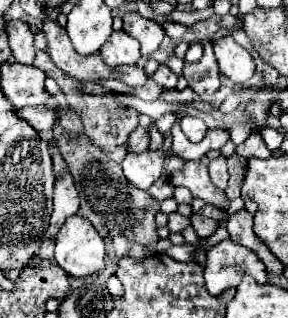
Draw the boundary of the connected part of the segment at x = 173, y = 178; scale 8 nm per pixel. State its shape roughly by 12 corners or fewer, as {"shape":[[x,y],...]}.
{"shape":[[185,162],[169,176],[195,198],[223,210],[231,202],[213,186],[207,166]]}

